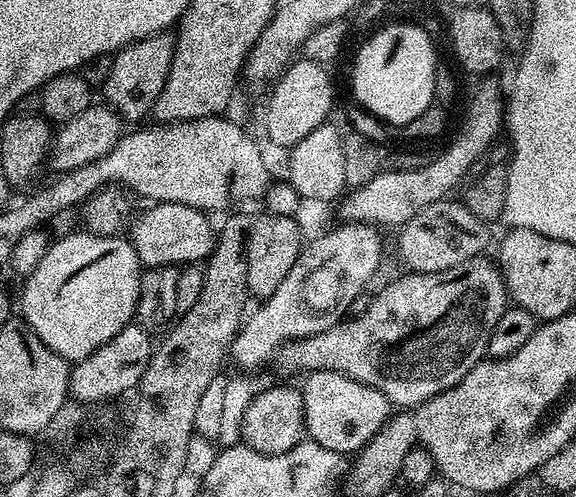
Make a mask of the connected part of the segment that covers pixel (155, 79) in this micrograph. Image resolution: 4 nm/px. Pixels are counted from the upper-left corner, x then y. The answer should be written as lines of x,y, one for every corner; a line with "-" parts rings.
171,30
159,31
147,39
120,48
112,55
110,73
102,88
103,102
124,121
140,119
144,114
147,116
166,85
175,48
176,41

